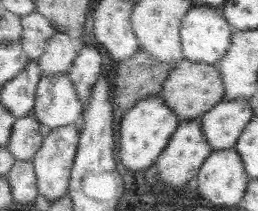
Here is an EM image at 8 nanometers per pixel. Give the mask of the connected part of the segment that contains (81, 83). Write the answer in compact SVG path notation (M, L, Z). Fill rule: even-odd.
M79 44L79 54L69 76L79 91L85 109L90 103L92 90L101 73L102 55L98 53L98 49L94 48L92 44Z

